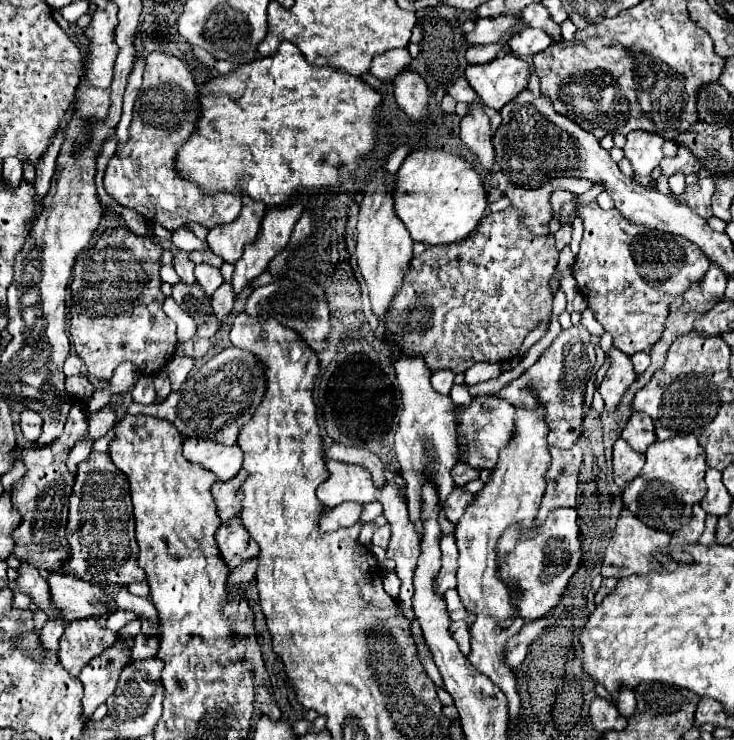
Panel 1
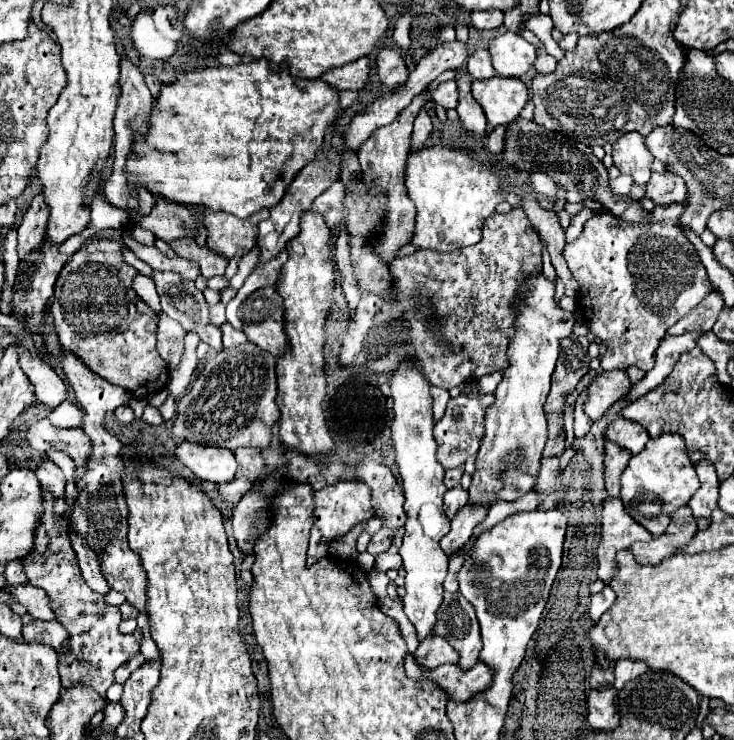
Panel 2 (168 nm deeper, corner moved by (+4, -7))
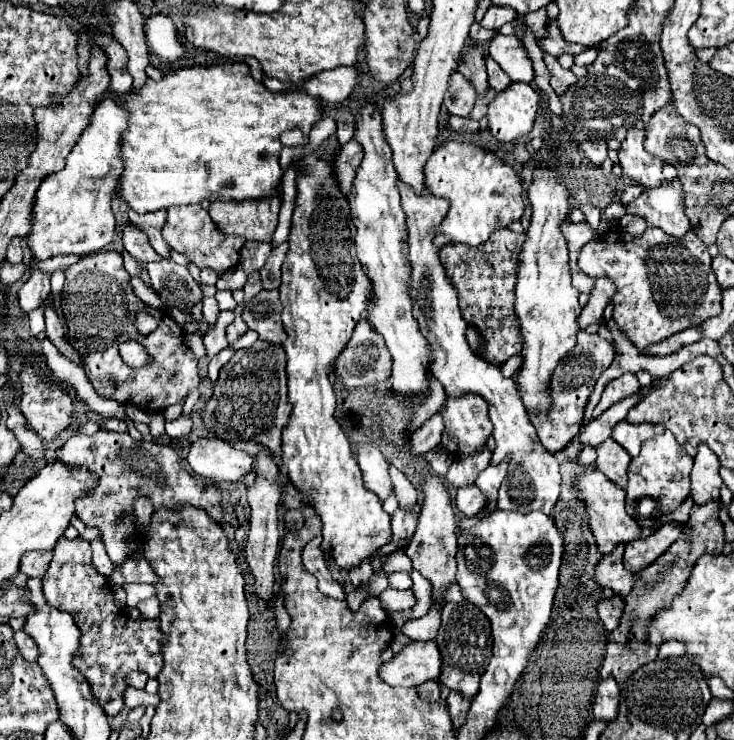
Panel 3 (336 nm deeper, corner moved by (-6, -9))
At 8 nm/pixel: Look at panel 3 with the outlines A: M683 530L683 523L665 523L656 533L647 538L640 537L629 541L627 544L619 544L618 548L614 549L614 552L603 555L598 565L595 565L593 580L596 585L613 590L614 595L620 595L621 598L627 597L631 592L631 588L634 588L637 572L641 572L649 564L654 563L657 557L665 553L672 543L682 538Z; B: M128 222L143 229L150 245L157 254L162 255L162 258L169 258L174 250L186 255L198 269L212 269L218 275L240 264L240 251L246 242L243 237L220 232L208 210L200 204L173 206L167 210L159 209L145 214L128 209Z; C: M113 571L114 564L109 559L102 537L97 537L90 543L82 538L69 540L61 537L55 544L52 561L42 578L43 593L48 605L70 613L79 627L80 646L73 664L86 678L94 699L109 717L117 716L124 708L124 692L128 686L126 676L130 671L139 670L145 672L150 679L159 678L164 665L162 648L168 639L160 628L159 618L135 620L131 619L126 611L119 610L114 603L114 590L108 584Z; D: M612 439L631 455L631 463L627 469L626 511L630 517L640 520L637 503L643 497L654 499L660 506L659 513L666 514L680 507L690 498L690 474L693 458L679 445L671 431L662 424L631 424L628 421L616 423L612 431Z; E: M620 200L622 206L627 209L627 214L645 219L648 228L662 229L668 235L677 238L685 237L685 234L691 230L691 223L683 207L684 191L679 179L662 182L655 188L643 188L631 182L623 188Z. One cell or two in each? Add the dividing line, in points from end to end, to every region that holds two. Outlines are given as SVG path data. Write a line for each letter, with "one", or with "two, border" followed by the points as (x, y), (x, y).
A: two, border (625, 544), (622, 561), (635, 574)
B: two, border (167, 210), (167, 218), (163, 224), (161, 234), (163, 239), (174, 249)
C: two, border (90, 543), (91, 564), (108, 579)
D: two, border (665, 431), (648, 438), (641, 445), (638, 454), (632, 458)
E: two, border (646, 189), (628, 202), (622, 203)

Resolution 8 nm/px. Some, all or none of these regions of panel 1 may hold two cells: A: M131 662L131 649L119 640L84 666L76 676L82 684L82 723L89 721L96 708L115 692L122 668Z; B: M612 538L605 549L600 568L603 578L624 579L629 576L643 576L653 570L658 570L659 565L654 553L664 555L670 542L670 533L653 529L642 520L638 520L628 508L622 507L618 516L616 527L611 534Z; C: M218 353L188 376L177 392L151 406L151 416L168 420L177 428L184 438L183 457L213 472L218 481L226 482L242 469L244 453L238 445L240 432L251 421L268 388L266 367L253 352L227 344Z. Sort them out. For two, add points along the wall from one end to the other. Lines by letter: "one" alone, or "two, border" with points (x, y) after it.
A: one
B: one
C: two, border (184, 439), (188, 437), (201, 437), (227, 445), (237, 445)

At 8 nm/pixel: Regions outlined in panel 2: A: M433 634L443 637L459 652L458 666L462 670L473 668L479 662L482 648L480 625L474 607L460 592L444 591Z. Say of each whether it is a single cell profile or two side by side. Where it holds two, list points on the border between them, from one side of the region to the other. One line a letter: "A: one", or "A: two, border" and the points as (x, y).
A: one

